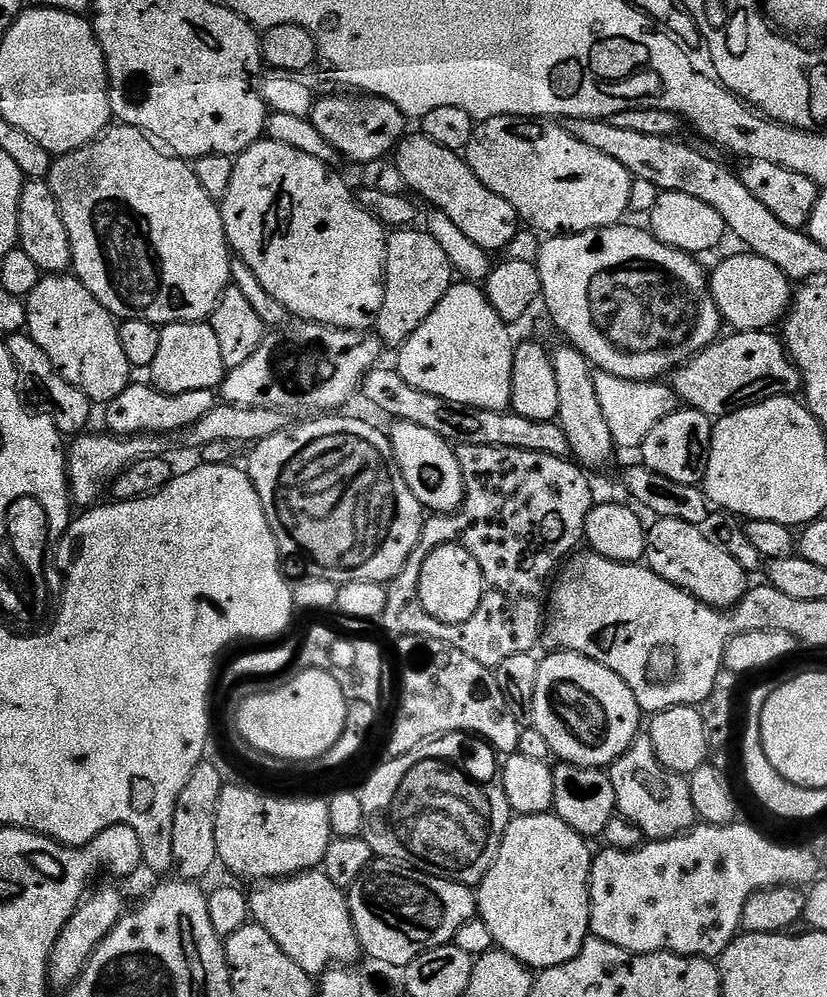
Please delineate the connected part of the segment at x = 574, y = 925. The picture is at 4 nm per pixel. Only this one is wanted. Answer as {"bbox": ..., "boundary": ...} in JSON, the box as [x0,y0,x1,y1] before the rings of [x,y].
{"bbox":[478,814,594,970],"boundary":[[[554,814],[542,816],[516,816],[509,819],[508,828],[502,838],[502,846],[498,850],[496,860],[492,863],[492,868],[485,874],[483,880],[478,885],[478,916],[483,920],[484,925],[490,930],[492,943],[499,951],[513,956],[519,964],[524,965],[529,970],[543,970],[546,968],[557,968],[566,962],[570,962],[584,948],[584,944],[590,938],[592,919],[590,918],[590,898],[589,882],[592,881],[592,862],[594,852],[588,849],[589,841],[585,837],[579,836],[566,822],[562,822]]]}

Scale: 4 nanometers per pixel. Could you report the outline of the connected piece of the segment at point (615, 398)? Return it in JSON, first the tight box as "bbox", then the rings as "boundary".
{"bbox":[597,377,679,451],"boundary":[[[605,377],[597,381],[599,405],[602,406],[603,416],[610,428],[613,445],[619,451],[637,451],[653,428],[679,409],[679,397],[675,391],[668,386],[665,389],[662,385],[660,382],[630,383],[615,377]]]}

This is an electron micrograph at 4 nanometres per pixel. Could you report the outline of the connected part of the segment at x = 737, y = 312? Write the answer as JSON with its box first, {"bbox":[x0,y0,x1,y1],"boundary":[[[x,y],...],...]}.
{"bbox":[710,255,794,334],"boundary":[[[743,255],[722,261],[710,272],[712,301],[720,312],[721,321],[727,327],[729,324],[731,331],[736,334],[762,332],[771,329],[771,324],[779,325],[787,317],[794,299],[793,285],[782,274],[782,270],[774,266],[774,262],[766,262],[766,258],[761,256]]]}

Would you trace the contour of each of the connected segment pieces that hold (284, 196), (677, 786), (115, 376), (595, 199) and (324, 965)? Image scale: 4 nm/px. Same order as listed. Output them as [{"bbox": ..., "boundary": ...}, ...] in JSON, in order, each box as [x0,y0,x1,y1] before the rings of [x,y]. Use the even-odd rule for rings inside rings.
[{"bbox":[220,138,388,334],"boundary":[[[261,138],[256,141],[256,143],[251,144],[248,149],[240,153],[239,156],[235,157],[234,160],[234,174],[230,178],[230,190],[226,190],[223,201],[220,204],[220,213],[222,214],[222,222],[224,223],[224,229],[226,230],[226,238],[228,239],[228,247],[242,262],[246,262],[246,266],[250,266],[250,270],[254,272],[254,278],[258,278],[258,282],[266,290],[266,294],[270,294],[270,298],[274,298],[281,306],[289,312],[293,317],[297,316],[297,321],[307,322],[309,324],[321,324],[325,328],[334,328],[342,332],[350,332],[353,334],[364,334],[364,332],[373,327],[376,322],[376,315],[382,310],[382,298],[384,297],[384,258],[388,254],[388,242],[386,239],[386,228],[385,225],[381,224],[379,220],[376,219],[373,213],[367,212],[361,206],[358,199],[357,193],[351,192],[348,189],[348,184],[339,176],[336,172],[331,172],[333,169],[329,165],[323,164],[318,158],[314,158],[310,154],[306,154],[302,150],[294,150],[294,146],[286,146],[282,142],[274,142],[267,138]]]},{"bbox":[610,738,698,842],"boundary":[[[638,738],[628,751],[610,766],[616,811],[652,842],[667,842],[697,827],[698,817],[687,779],[667,772],[654,754],[652,741]]]},{"bbox":[26,275,134,406],"boundary":[[[45,275],[26,298],[26,307],[28,310],[27,336],[40,347],[42,354],[46,354],[56,373],[67,384],[86,394],[93,405],[107,406],[128,389],[131,381],[128,379],[134,376],[134,370],[130,362],[126,362],[126,353],[122,351],[122,338],[117,321],[97,302],[94,294],[90,294],[86,286],[82,286],[82,282],[77,280],[75,275]]]},{"bbox":[466,116,634,237],"boundary":[[[495,116],[489,120],[479,121],[473,127],[472,137],[466,149],[466,159],[470,170],[474,170],[474,174],[478,174],[478,182],[482,182],[482,186],[494,190],[494,194],[498,194],[498,198],[506,198],[506,202],[510,202],[510,206],[514,206],[514,210],[527,227],[529,224],[536,232],[548,232],[544,234],[549,237],[589,232],[599,228],[613,228],[625,219],[624,215],[629,215],[630,186],[634,177],[626,170],[626,166],[622,166],[622,162],[614,162],[614,158],[606,158],[606,154],[594,150],[594,146],[586,146],[586,142],[578,142],[578,138],[574,138],[574,134],[570,134],[567,127],[555,119],[529,118],[527,116]]]},{"bbox":[248,870,362,977],"boundary":[[[322,870],[301,872],[291,878],[281,878],[275,882],[264,882],[259,885],[256,893],[248,896],[248,911],[251,919],[260,925],[274,942],[288,956],[293,965],[296,964],[308,976],[323,977],[324,973],[337,966],[352,966],[356,959],[361,959],[362,949],[352,915],[348,909],[348,897],[345,889],[334,886],[330,878]]]}]

